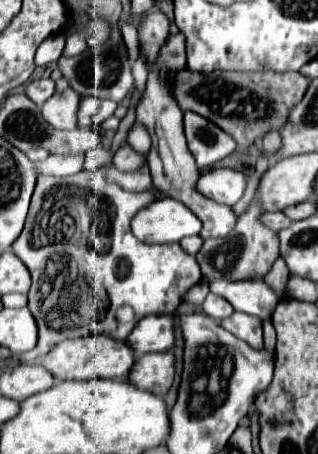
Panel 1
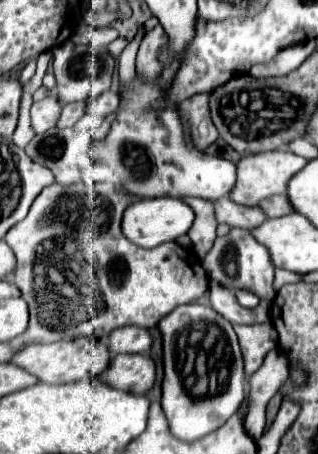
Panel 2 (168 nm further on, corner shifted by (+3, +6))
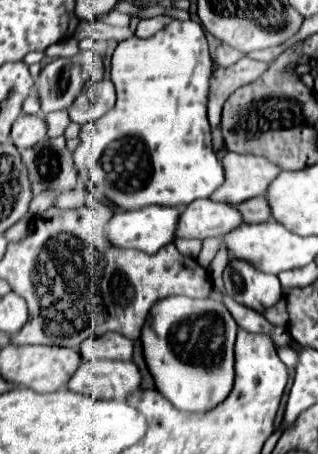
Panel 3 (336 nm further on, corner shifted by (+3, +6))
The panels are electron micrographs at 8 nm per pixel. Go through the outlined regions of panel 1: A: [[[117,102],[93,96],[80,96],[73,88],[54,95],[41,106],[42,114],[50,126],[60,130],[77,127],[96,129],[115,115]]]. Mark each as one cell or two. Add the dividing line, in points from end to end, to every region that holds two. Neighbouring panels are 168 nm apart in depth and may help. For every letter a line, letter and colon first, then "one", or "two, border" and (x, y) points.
A: two, border (83, 97), (79, 101), (76, 114), (79, 126)

